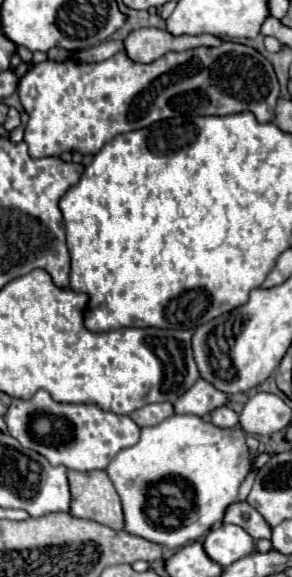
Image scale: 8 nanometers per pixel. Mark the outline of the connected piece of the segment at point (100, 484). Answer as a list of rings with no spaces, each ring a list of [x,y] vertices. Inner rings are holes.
[[[68,470],[70,482],[70,514],[82,520],[94,520],[112,530],[124,528],[120,498],[106,474],[106,470],[76,472]]]

